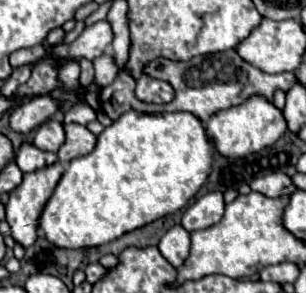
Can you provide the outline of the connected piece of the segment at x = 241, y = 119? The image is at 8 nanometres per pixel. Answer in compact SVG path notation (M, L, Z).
M252 95L238 107L222 109L214 113L206 123L210 139L214 141L218 153L224 157L246 157L250 153L256 153L258 149L264 149L278 141L286 129L288 125L282 111L264 95Z

